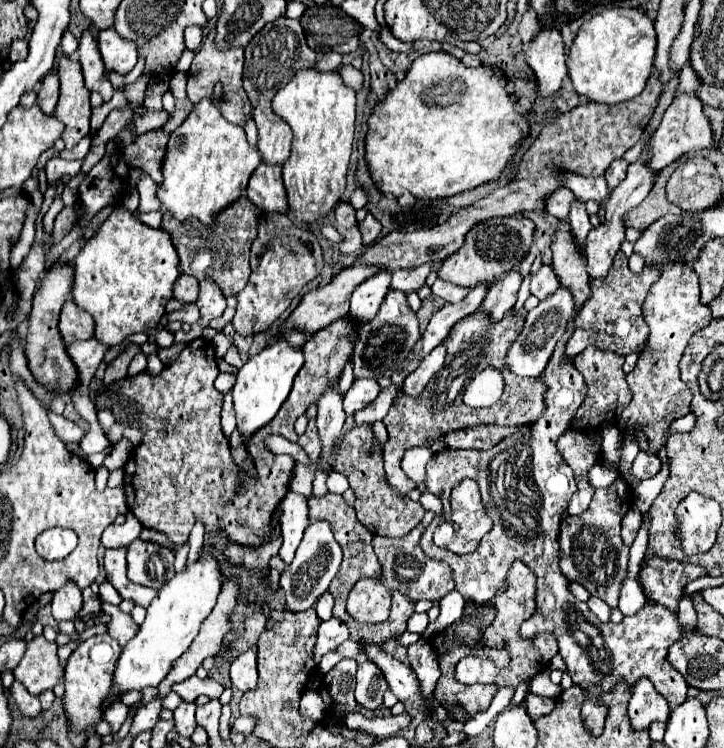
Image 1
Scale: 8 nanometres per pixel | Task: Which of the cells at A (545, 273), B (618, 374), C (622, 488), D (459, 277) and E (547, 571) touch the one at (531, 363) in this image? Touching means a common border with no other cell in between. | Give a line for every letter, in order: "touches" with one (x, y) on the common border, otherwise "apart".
A: touches (550, 293)
B: apart
C: apart
D: apart
E: touches (555, 347)

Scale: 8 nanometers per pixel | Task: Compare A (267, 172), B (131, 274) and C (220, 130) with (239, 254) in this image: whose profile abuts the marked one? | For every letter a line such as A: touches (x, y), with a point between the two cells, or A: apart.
A: touches (252, 202)
B: touches (174, 246)
C: touches (201, 222)

